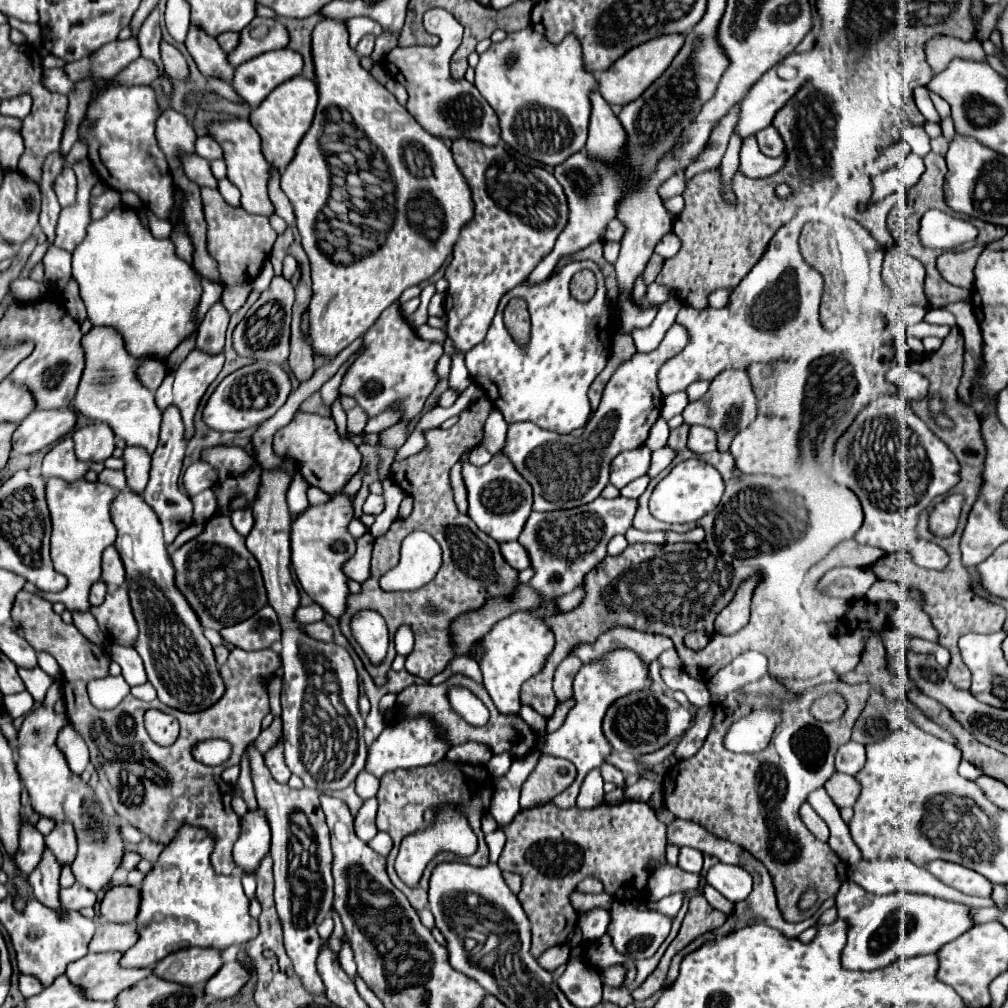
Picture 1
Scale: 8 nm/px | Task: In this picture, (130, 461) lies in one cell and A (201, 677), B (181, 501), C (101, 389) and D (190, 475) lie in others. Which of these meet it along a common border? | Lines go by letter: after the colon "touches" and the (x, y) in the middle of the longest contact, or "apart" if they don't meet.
A: touches (134, 491)
B: touches (149, 473)
C: touches (140, 445)
D: apart

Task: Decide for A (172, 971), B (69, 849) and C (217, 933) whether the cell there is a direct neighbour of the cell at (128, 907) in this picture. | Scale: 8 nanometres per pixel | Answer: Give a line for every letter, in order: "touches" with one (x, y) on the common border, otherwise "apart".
A: apart
B: apart
C: touches (138, 905)

